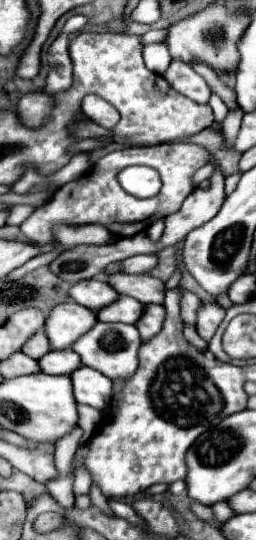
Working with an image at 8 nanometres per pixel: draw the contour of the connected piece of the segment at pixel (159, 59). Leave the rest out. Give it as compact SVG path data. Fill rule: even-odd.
M150 43L150 45L144 45L144 63L150 71L162 75L166 71L166 67L170 65L170 53L168 53L168 47L164 43Z

